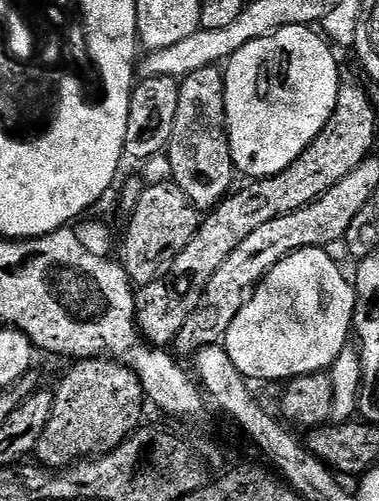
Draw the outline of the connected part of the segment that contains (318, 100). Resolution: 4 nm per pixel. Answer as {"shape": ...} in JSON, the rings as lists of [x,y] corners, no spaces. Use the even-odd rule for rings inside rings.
{"shape":[[[310,25],[281,28],[245,44],[225,62],[229,148],[235,170],[248,179],[285,172],[335,112],[341,85],[335,50],[322,33],[313,31]]]}

